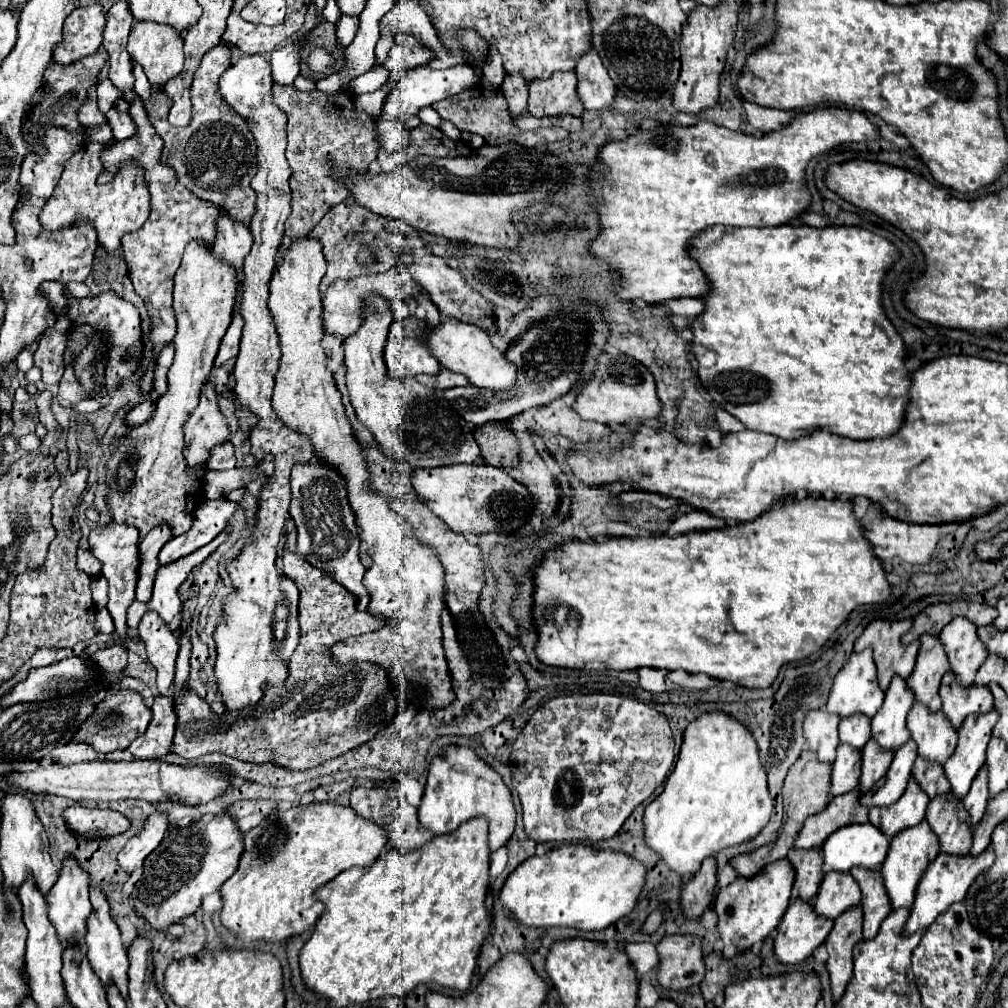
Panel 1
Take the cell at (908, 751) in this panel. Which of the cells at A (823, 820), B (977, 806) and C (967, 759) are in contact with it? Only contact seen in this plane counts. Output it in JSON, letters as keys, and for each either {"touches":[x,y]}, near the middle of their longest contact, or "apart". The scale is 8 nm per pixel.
{"A":{"touches":[862,803]},"B":"apart","C":"apart"}

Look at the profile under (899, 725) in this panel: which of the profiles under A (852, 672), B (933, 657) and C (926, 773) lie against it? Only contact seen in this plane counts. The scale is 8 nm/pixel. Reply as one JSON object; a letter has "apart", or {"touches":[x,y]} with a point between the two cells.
{"A":{"touches":[880,705]},"B":{"touches":[911,690]},"C":"apart"}

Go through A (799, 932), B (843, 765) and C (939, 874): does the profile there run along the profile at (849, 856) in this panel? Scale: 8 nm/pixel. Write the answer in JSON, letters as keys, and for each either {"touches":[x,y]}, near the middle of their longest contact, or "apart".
{"A":"apart","B":"apart","C":"apart"}

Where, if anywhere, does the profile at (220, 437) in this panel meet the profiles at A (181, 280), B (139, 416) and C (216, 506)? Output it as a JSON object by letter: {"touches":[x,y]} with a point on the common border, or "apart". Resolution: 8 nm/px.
{"A":{"touches":[182,427]},"B":"apart","C":"apart"}

